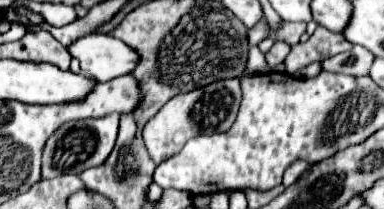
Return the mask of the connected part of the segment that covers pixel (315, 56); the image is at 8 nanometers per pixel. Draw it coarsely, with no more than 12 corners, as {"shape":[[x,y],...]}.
{"shape":[[319,26],[307,42],[291,46],[285,70],[295,74],[349,50],[343,34]]}

